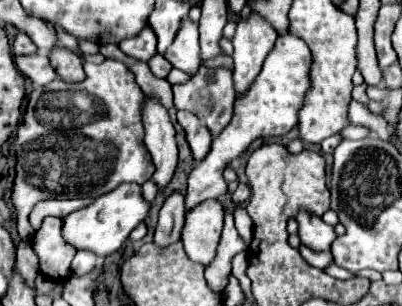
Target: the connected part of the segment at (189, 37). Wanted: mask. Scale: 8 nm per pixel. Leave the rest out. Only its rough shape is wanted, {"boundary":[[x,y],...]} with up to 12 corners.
{"boundary":[[188,18],[164,58],[194,76],[202,64],[198,28]]}

